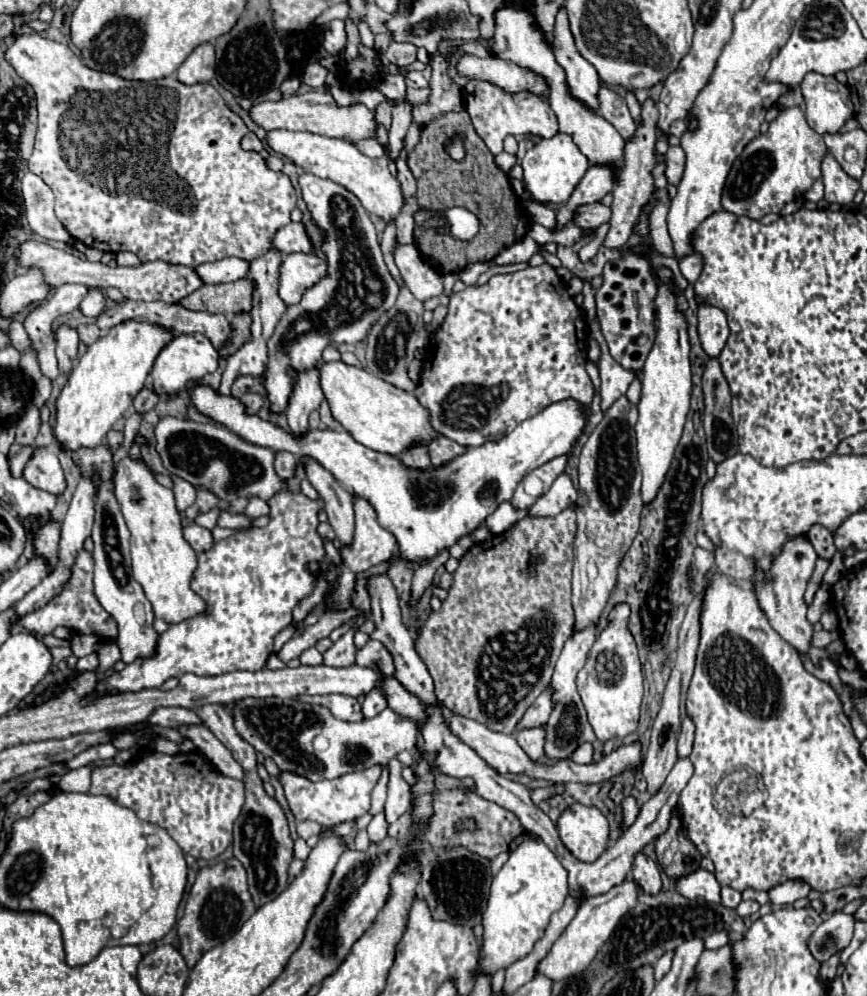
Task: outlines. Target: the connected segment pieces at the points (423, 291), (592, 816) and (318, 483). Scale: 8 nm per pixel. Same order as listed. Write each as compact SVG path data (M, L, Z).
M409 244L409 246L397 248L395 264L397 264L407 288L421 302L435 298L443 292L443 276L423 260L417 246Z
M571 804L561 812L557 830L565 848L583 862L595 862L607 848L609 824L595 806Z
M303 458L303 462L307 462L307 480L325 500L325 512L329 516L331 528L337 534L337 540L343 546L349 546L353 540L353 532L355 532L351 494L343 490L341 484L335 480L335 476L323 466L319 466L319 462L311 458Z

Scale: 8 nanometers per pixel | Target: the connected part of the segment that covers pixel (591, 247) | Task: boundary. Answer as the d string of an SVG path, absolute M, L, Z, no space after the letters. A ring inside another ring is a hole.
M603 224L603 226L599 226L599 228L595 230L593 238L579 250L579 258L581 258L581 262L589 262L589 260L593 260L593 258L597 256L599 248L601 248L601 244L603 244L603 240L605 240L607 230L609 230L609 224Z

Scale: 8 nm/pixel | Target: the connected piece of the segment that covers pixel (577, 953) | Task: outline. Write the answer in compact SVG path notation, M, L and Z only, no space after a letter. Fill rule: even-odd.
M625 878L621 884L613 886L609 892L587 898L583 902L583 906L579 908L577 916L573 918L573 922L563 932L563 936L555 942L555 946L551 948L547 958L543 958L543 962L537 966L537 970L541 974L547 974L551 980L569 978L571 974L585 970L591 964L591 958L595 958L595 952L599 950L599 946L603 946L603 942L613 934L617 922L629 910L633 910L637 906L637 896L639 896L637 882L633 878Z

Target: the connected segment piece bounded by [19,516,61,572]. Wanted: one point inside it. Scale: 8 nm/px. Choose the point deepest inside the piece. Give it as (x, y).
(45, 536)

